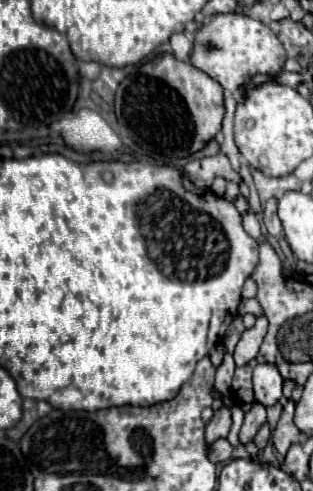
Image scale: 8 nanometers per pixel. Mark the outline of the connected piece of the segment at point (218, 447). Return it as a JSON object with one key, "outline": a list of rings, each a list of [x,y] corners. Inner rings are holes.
{"outline":[[[226,438],[216,440],[216,442],[210,444],[210,448],[208,448],[208,458],[210,458],[210,462],[214,462],[214,464],[226,462],[226,460],[230,458],[230,454],[232,454],[232,446],[230,446],[230,442],[228,442]]]}

